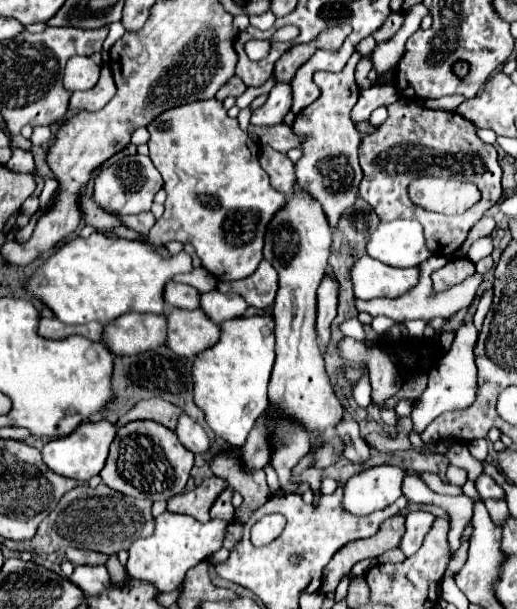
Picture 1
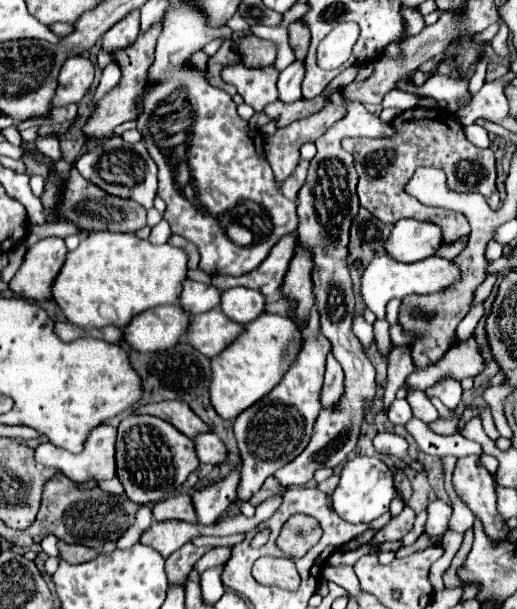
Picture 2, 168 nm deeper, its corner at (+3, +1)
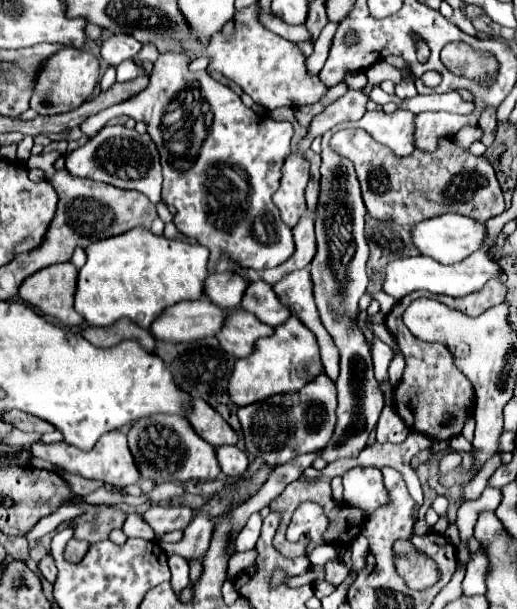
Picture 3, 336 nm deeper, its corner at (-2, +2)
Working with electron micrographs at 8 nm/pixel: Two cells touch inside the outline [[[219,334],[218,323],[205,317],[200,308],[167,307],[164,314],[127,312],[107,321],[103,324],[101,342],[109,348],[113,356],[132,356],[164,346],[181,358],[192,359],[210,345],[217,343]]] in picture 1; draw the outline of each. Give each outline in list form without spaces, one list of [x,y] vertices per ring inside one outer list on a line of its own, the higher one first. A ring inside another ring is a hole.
[[[167,307],[164,310],[164,317],[166,317],[164,347],[181,358],[195,358],[201,351],[217,343],[220,334],[218,323],[205,317],[200,308]]]
[[[127,312],[103,324],[101,342],[113,356],[132,356],[164,346],[164,314]]]

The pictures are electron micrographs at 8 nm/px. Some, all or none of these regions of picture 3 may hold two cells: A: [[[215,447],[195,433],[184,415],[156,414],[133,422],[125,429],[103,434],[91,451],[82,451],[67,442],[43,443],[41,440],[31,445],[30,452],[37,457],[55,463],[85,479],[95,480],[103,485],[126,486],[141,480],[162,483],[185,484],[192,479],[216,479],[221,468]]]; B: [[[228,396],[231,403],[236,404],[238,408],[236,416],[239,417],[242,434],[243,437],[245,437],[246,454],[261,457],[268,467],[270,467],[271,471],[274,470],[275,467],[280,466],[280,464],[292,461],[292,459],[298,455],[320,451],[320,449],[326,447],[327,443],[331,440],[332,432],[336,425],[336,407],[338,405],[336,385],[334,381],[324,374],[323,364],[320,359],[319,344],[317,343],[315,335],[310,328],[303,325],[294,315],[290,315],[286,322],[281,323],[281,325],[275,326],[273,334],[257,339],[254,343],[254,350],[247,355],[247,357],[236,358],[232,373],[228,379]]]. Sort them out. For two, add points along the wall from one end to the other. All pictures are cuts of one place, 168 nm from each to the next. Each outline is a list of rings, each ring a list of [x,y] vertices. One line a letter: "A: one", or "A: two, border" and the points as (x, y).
A: two, border (126, 430), (127, 446), (142, 479)
B: two, border (323, 373), (320, 372), (299, 390), (272, 394), (267, 398), (237, 407)

